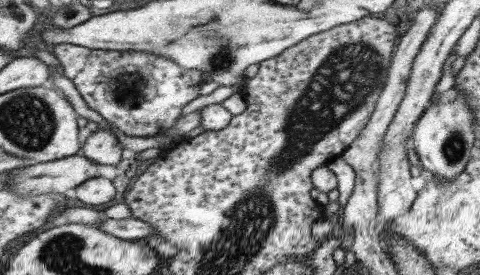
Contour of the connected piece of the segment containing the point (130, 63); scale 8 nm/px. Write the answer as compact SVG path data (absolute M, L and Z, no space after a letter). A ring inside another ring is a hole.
M69 43L55 45L52 52L61 72L73 82L87 107L131 137L164 133L178 119L183 106L199 95L199 87L205 80L198 69L179 67L151 52L91 51Z

